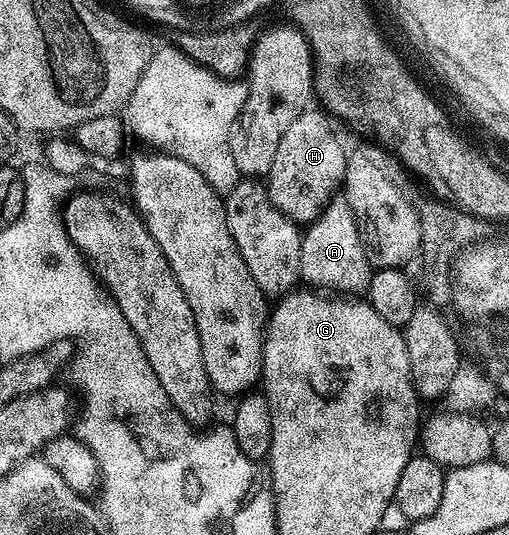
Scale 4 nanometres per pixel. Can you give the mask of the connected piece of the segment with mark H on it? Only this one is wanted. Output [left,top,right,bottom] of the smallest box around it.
[266,109,348,223]

